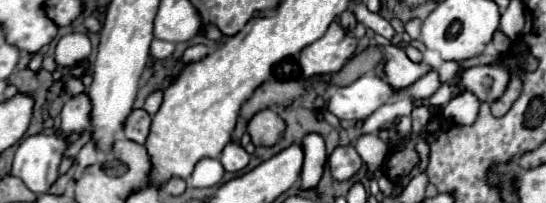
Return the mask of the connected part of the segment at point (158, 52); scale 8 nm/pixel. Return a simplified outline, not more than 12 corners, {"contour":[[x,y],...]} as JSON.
{"contour":[[152,40],[150,54],[158,60],[170,58],[172,42]]}

